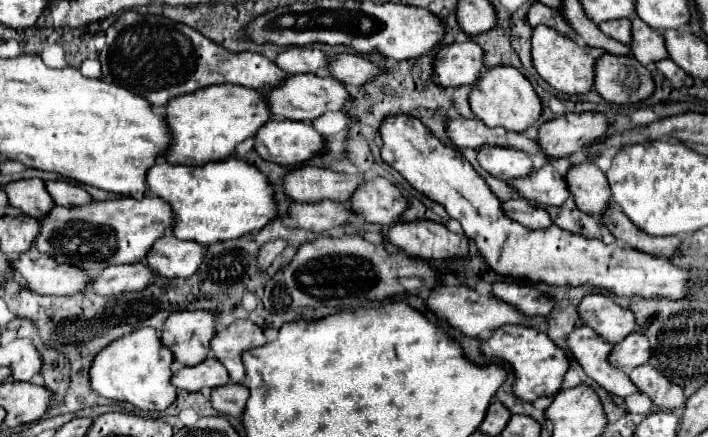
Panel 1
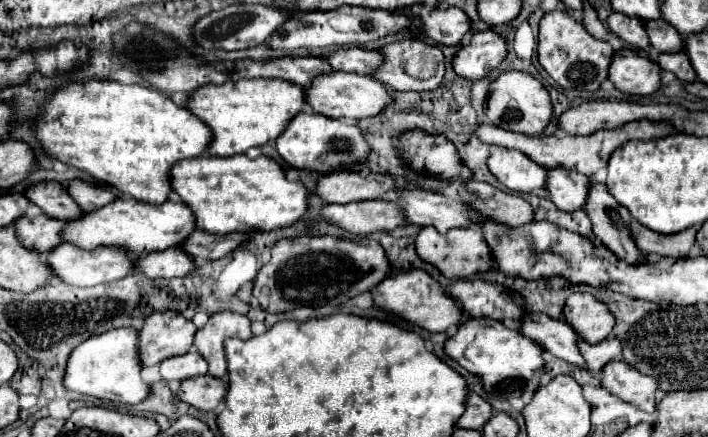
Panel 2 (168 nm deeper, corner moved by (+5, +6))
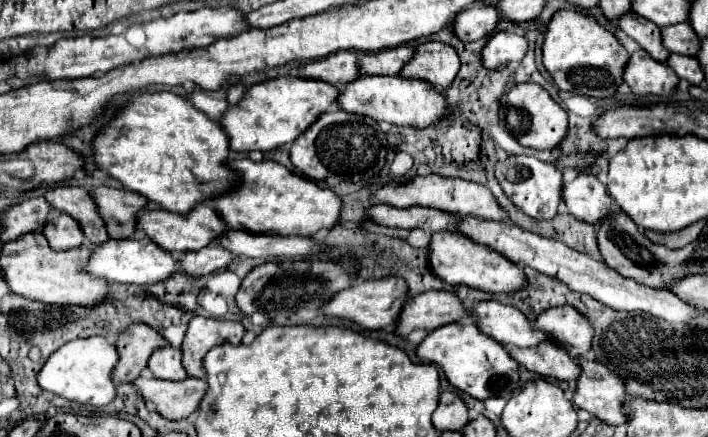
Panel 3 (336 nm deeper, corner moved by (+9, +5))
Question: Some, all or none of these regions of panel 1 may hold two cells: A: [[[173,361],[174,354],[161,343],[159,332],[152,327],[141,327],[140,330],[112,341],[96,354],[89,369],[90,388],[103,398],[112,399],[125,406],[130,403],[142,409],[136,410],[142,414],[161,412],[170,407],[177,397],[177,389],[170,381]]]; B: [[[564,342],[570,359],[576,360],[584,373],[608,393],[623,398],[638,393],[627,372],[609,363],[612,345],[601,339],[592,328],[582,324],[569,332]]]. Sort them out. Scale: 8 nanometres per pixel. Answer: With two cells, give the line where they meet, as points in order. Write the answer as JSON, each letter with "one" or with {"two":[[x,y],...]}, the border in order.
{"A":"one","B":"one"}

